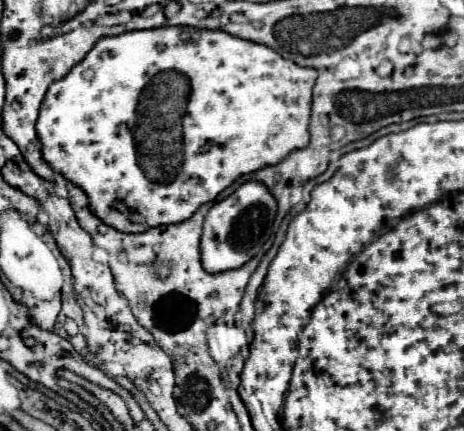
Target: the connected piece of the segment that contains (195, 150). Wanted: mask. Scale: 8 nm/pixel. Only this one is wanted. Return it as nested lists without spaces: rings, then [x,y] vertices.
[[[162,26],[162,28],[150,28],[150,30],[130,30],[118,36],[102,36],[94,44],[94,48],[84,56],[84,60],[78,62],[68,72],[66,78],[50,84],[44,96],[38,122],[36,122],[36,132],[42,144],[42,158],[52,166],[52,170],[58,170],[58,174],[62,174],[66,180],[74,182],[86,192],[90,200],[90,210],[94,216],[98,216],[102,222],[106,222],[108,226],[120,232],[136,234],[136,232],[146,232],[162,224],[180,224],[180,222],[190,220],[202,204],[214,202],[216,196],[240,176],[252,174],[254,170],[262,170],[266,166],[276,166],[290,152],[308,146],[312,88],[314,88],[316,78],[318,78],[318,70],[302,68],[292,60],[284,60],[274,48],[266,44],[250,42],[234,34],[228,34],[224,30]]]

